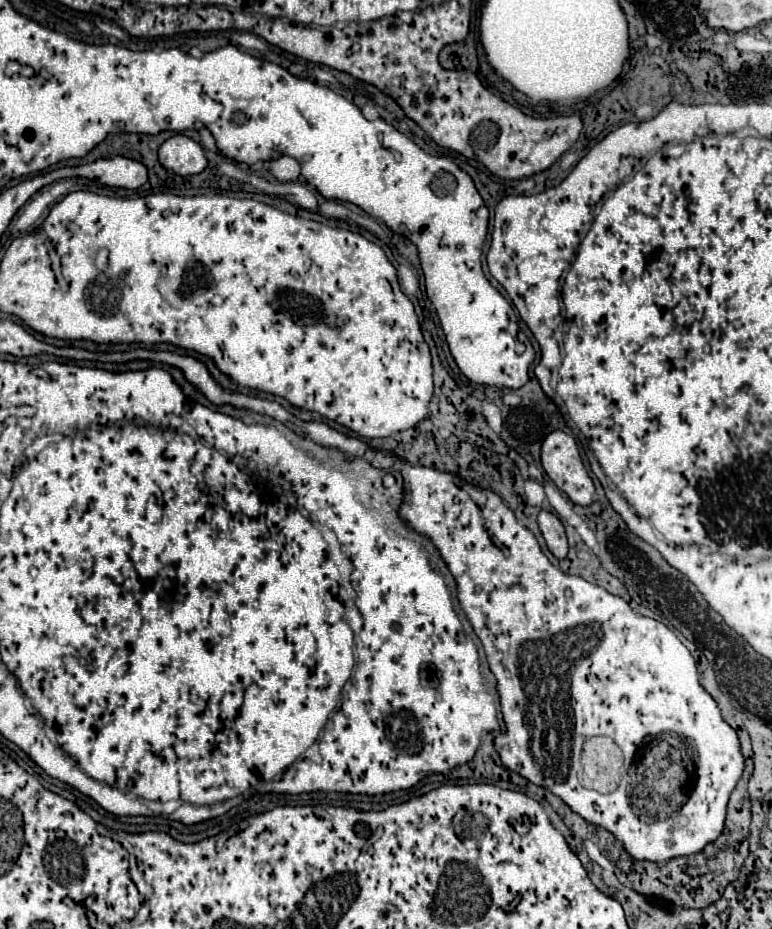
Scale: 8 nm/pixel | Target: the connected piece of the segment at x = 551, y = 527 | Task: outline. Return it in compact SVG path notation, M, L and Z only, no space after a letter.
M542 510L538 514L538 526L542 530L542 536L548 544L548 550L556 556L556 558L564 558L568 554L568 540L566 540L566 532L564 532L564 524L558 520L556 514Z

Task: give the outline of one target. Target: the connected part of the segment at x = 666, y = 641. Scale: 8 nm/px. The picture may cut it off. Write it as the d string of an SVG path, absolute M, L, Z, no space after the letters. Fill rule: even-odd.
M402 462L402 478L404 478L404 504L398 508L398 516L418 534L424 538L432 540L432 544L438 548L442 560L446 562L448 570L452 572L456 580L456 590L458 590L458 602L472 624L476 636L480 638L486 660L490 666L490 672L496 676L496 690L500 696L500 712L504 718L504 732L494 738L494 750L498 752L502 764L506 770L520 774L522 778L530 780L532 784L556 794L566 806L570 806L572 812L582 816L588 824L596 824L606 828L608 832L614 834L614 838L624 846L624 850L634 858L634 860L648 860L656 864L666 864L672 858L680 856L690 856L696 852L702 852L706 844L714 842L722 830L724 830L724 820L726 820L726 804L728 798L736 786L736 782L742 778L744 772L744 756L740 750L740 740L736 730L724 722L722 712L718 702L702 688L700 676L696 670L696 660L692 658L690 650L676 638L676 634L662 622L654 618L640 616L630 608L630 604L604 590L602 586L596 586L592 582L586 582L580 576L572 576L556 568L540 550L538 540L534 534L524 528L512 510L500 500L498 494L492 490L480 490L470 484L460 484L460 478L450 472L440 472L436 468L424 468L424 466L410 466ZM590 736L608 736L612 738L624 752L626 758L626 776L622 778L620 786L610 792L608 796L602 796L596 790L588 790L578 782L578 766L580 766L580 752L582 744Z

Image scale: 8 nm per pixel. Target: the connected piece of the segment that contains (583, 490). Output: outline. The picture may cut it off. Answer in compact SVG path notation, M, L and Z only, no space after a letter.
M554 430L546 436L542 442L542 468L574 504L592 504L594 482L582 464L572 436L562 430Z

